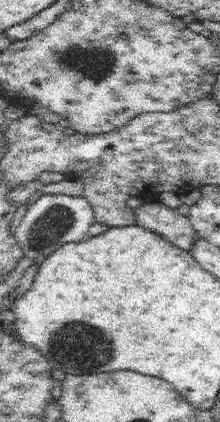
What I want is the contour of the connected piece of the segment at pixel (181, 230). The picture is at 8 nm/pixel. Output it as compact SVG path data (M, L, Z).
M144 203L134 210L135 224L164 236L171 244L190 252L190 246L197 240L188 217L181 215L177 208L165 204Z

